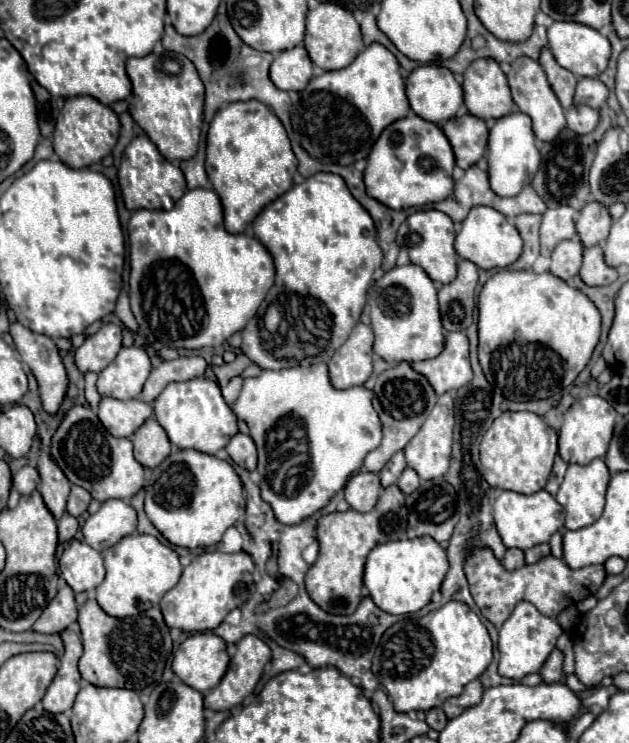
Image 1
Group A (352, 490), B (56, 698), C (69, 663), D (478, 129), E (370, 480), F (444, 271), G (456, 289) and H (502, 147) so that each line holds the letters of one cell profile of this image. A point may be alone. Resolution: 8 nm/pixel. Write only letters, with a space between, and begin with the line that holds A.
A E
B C
D
F
G
H

